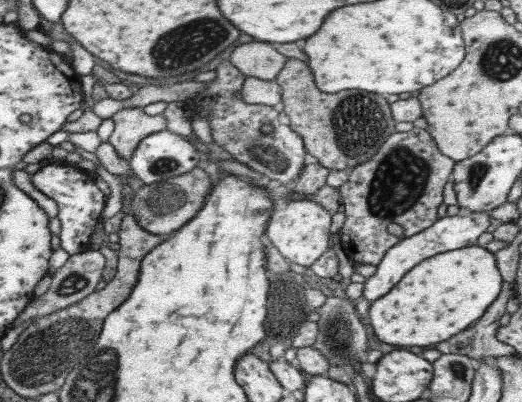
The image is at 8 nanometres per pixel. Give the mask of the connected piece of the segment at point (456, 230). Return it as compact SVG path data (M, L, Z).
M461 209L456 215L437 218L433 224L429 225L429 228L424 228L417 234L412 234L397 241L397 244L388 248L385 254L382 254L381 260L376 264L375 272L365 279L362 296L369 304L375 303L385 292L391 290L391 286L395 286L395 282L401 280L401 276L407 270L411 270L421 260L440 252L449 252L458 248L477 245L477 238L489 226L491 216L491 213L487 211L471 212Z

